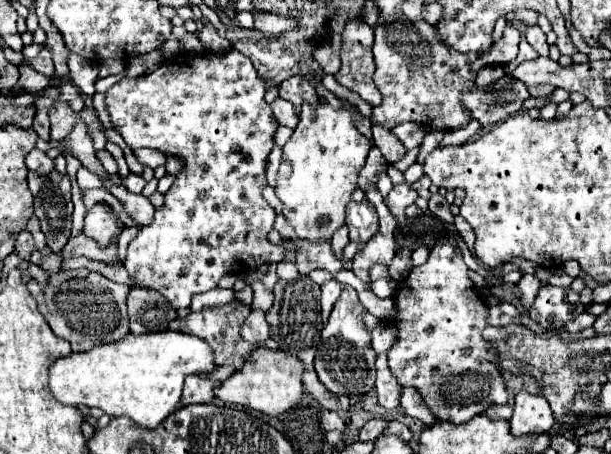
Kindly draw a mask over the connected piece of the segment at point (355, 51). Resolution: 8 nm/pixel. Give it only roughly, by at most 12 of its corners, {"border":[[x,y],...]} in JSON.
{"border":[[346,23],[336,81],[370,107],[382,103],[372,81],[374,29]]}

